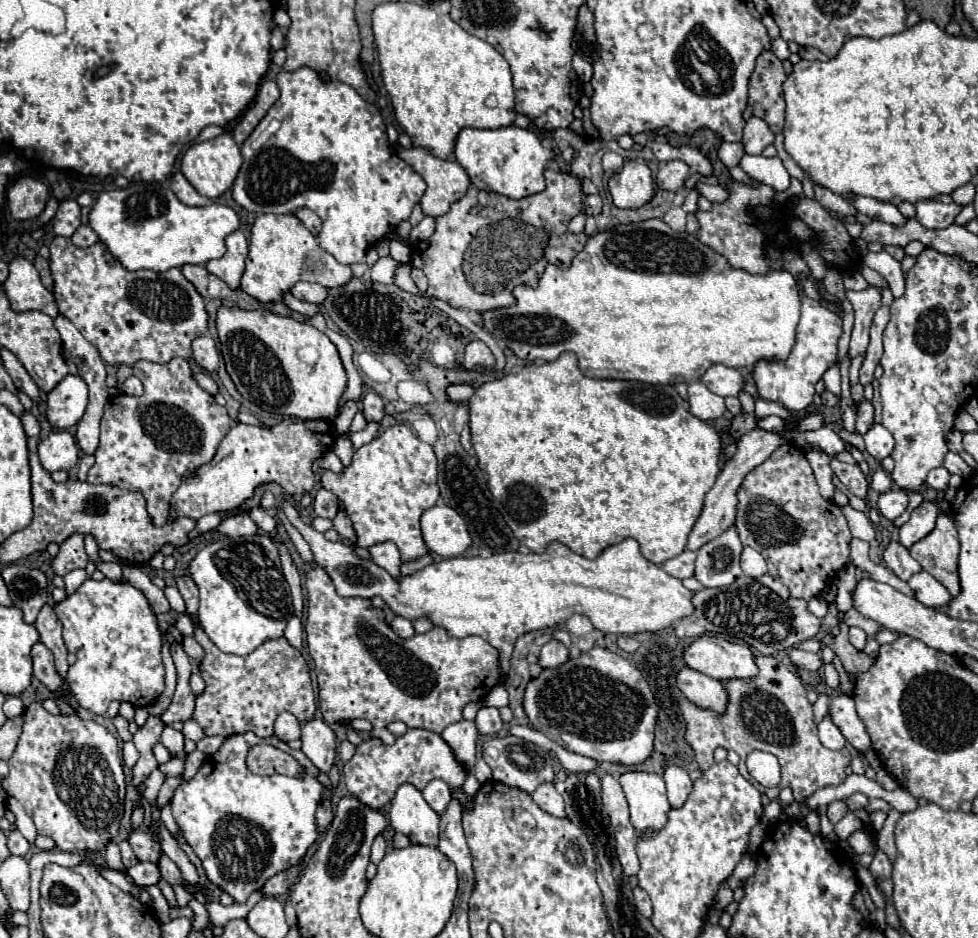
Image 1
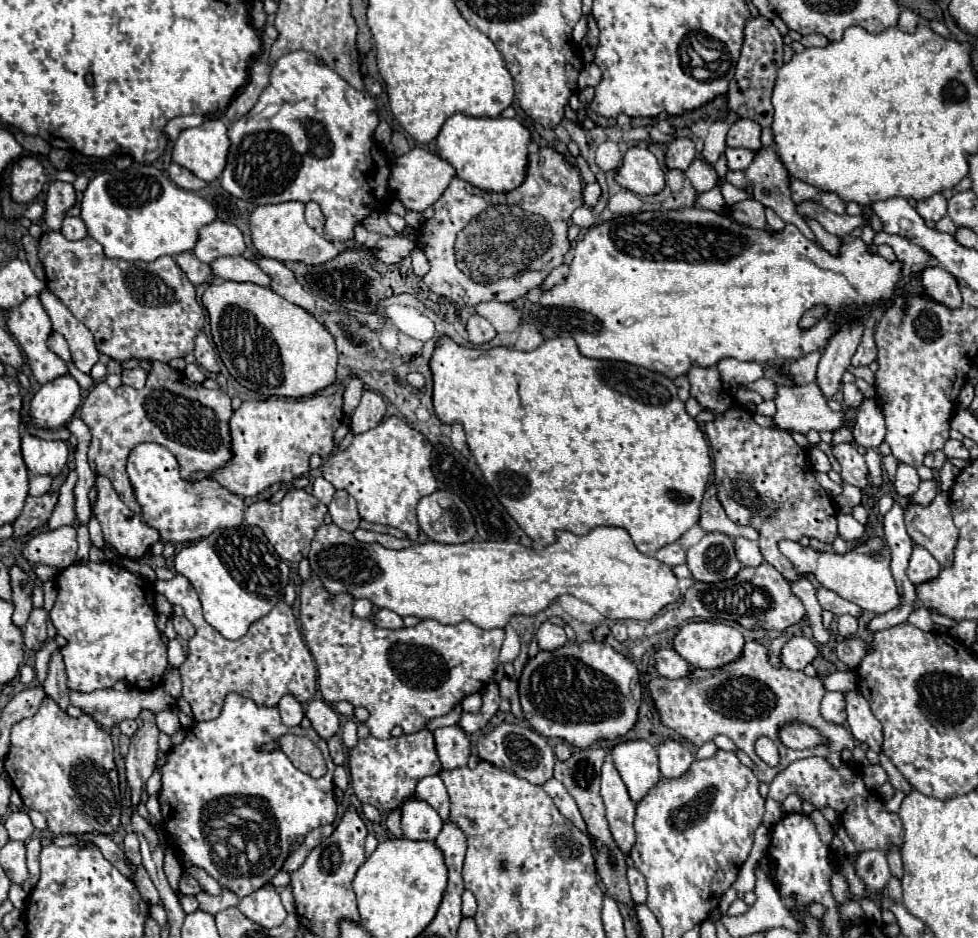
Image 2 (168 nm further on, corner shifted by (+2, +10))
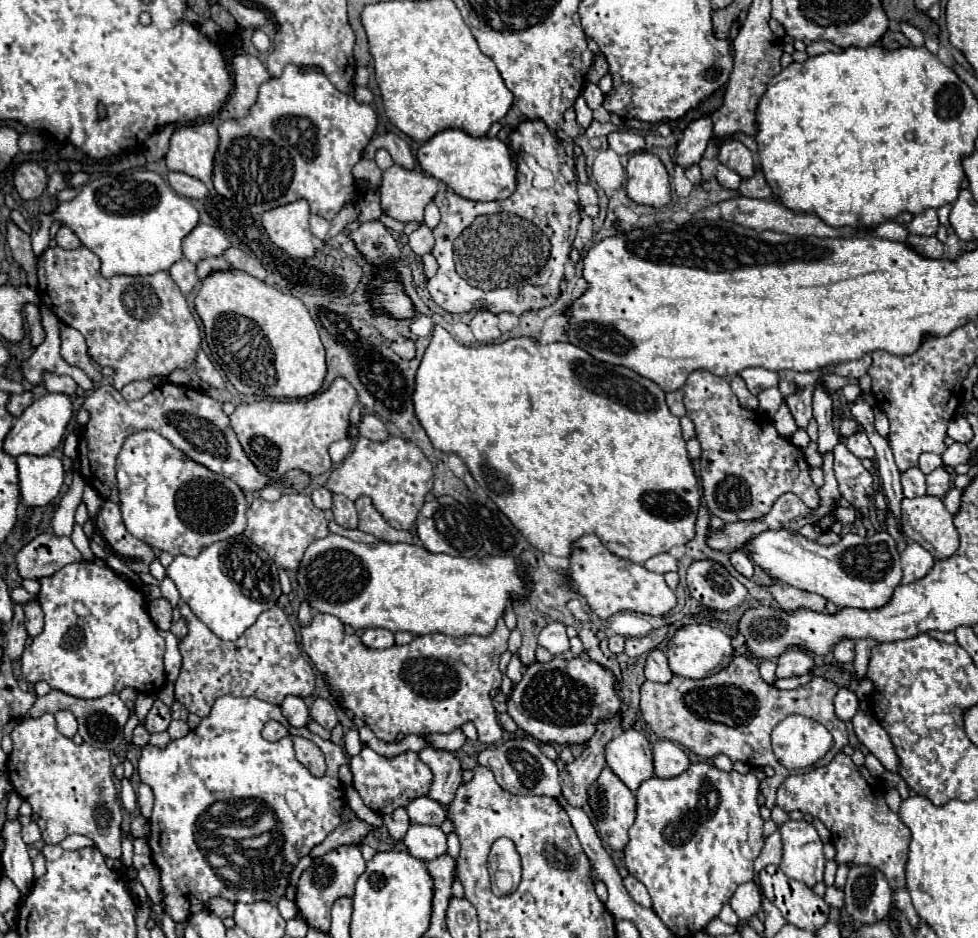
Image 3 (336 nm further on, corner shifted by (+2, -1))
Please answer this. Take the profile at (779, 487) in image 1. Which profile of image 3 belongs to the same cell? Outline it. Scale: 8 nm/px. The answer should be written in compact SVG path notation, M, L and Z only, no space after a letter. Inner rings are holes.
M695 370L687 378L683 392L685 392L687 416L693 420L697 438L701 442L699 474L703 482L703 498L711 514L719 516L725 524L731 524L737 520L755 520L768 514L775 500L787 492L796 494L811 510L819 508L821 498L819 498L817 487L813 486L810 469L803 457L803 452L795 448L787 438L781 438L769 420L761 420L761 422L751 420L749 414L753 414L753 410L747 410L737 402L727 378L713 376L711 372L705 372L705 370Z

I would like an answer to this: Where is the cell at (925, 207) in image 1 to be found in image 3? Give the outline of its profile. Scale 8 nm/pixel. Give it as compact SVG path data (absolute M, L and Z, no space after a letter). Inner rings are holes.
M933 208L915 216L911 220L911 224L907 224L907 230L911 234L919 234L919 236L935 236L937 228L939 228L939 218L937 218L937 210L933 210Z

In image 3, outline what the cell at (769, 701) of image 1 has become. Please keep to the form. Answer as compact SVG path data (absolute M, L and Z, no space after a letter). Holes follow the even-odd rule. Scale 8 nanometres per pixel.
M735 656L733 662L725 670L721 670L715 676L709 676L709 678L691 680L691 678L683 678L683 676L673 676L673 680L669 684L645 682L641 686L641 714L643 714L645 722L651 726L651 730L659 738L677 742L677 744L689 748L691 752L695 752L697 756L713 758L715 754L727 754L733 762L741 760L741 762L745 762L749 766L771 766L775 770L775 776L761 780L761 794L765 796L765 806L771 810L775 806L775 790L791 774L791 770L781 766L777 762L777 758L773 756L771 740L769 740L771 730L791 714L805 714L805 718L811 718L811 720L823 724L833 734L833 740L835 740L835 746L817 762L817 766L826 766L834 758L835 754L843 746L847 746L847 742L849 742L845 722L837 720L837 716L833 712L833 698L835 698L837 692L839 692L837 684L831 682L831 680L825 680L825 678L813 678L809 684L799 686L795 690L779 690L773 684L767 684L759 676L759 668L751 658Z

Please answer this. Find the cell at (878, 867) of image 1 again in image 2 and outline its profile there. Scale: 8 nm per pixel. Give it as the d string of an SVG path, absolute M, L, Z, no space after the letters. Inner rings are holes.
M863 851L863 853L857 855L853 865L855 865L855 873L865 883L867 893L881 893L887 887L891 873L889 873L889 867L887 867L885 853Z

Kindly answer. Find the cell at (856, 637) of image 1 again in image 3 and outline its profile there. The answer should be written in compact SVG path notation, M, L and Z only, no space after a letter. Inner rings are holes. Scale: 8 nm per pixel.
M841 640L837 642L837 646L833 648L833 656L837 662L853 662L855 658L855 640Z

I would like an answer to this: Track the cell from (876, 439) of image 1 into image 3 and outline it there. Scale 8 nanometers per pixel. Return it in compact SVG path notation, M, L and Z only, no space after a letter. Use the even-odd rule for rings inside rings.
M859 430L857 434L853 434L853 436L849 436L847 440L845 440L845 444L847 444L847 448L857 456L857 458L875 458L875 450L873 450L873 446L871 446L871 442L869 442L869 438L867 438L867 434L863 432L863 430Z

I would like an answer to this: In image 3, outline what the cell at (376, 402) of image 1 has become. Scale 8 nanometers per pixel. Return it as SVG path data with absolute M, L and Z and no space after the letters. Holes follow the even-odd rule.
M365 414L359 422L359 434L369 438L369 440L375 440L375 442L381 442L381 440L387 440L387 428L385 424L375 416L375 414Z

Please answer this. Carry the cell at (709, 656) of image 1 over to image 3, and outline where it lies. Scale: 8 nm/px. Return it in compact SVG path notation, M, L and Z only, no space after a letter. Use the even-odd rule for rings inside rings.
M689 624L679 628L675 636L669 640L667 658L673 674L685 676L685 678L707 678L725 670L733 660L733 652L735 650L733 650L731 638L719 628L711 624Z

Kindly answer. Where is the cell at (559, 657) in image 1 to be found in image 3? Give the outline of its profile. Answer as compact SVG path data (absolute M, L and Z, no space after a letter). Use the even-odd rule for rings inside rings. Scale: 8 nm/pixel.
M553 622L553 624L545 626L537 640L539 640L539 646L547 648L553 656L569 650L569 638L565 634L565 624L563 622Z

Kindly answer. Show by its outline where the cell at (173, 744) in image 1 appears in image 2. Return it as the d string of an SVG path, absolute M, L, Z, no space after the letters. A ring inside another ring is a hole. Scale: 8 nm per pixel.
M165 709L165 711L159 711L155 715L155 721L157 721L157 727L167 733L167 735L173 735L177 729L179 729L179 719L177 719L177 713L173 715L173 709Z

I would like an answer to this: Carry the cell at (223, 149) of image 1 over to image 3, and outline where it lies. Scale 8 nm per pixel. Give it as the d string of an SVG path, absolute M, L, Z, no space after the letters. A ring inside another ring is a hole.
M211 122L181 126L171 136L171 146L165 156L167 168L189 174L207 186L213 180L213 158L219 148L219 134Z

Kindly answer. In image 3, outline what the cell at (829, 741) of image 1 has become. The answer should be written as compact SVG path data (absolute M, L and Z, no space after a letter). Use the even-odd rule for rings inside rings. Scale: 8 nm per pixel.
M841 688L833 700L833 706L835 706L835 716L843 722L849 722L857 712L859 702L853 692L849 692L847 688Z

